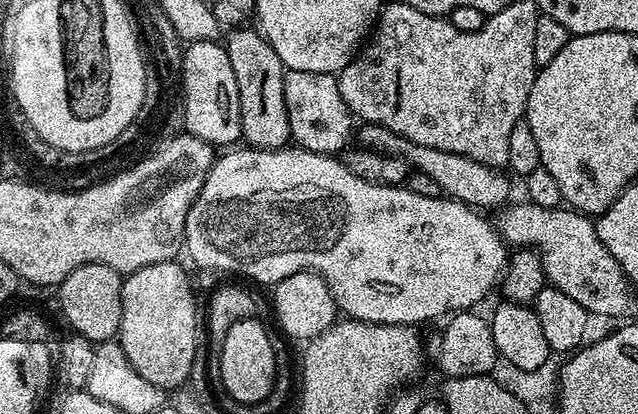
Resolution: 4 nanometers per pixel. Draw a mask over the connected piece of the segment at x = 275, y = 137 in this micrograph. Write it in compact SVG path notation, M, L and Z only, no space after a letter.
M236 27L228 33L224 47L235 72L235 86L239 86L239 114L241 135L251 148L275 150L284 148L291 140L291 122L285 97L285 64L256 27Z

